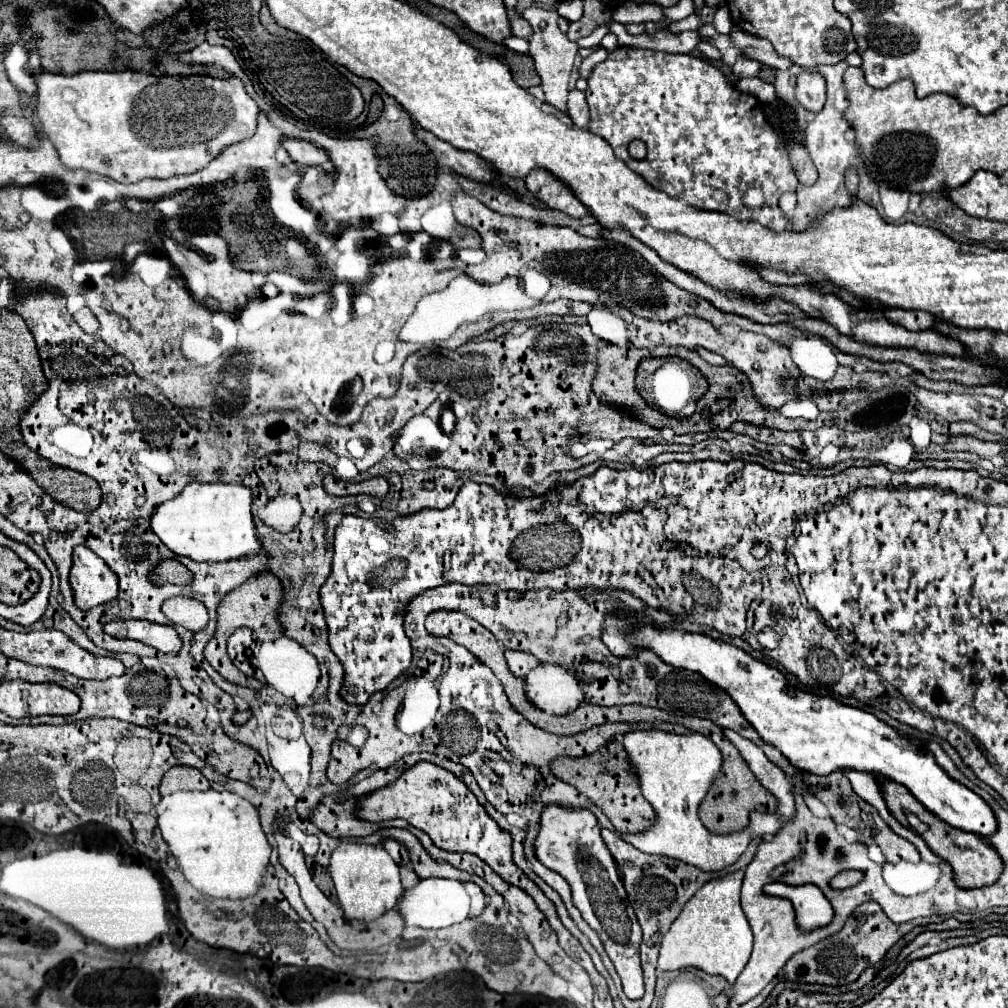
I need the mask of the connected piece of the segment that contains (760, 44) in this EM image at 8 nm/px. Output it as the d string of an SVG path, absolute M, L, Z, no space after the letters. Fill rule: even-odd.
M734 29L730 33L730 37L746 57L752 57L752 59L760 61L762 65L768 65L772 69L790 69L794 65L792 61L788 61L788 57L780 57L774 51L772 43L766 41L766 39L760 39L756 35L748 35L748 33L740 31L740 29Z

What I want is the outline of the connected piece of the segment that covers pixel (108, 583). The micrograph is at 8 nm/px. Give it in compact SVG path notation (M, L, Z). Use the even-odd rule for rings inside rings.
M76 545L72 553L70 587L76 607L86 611L110 603L118 595L118 577L96 553L84 545Z

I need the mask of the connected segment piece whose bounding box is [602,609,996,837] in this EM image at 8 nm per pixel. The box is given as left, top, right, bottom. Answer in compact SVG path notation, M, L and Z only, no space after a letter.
M626 609L608 613L602 625L602 643L616 657L636 657L636 651L650 649L664 663L700 673L712 685L724 689L746 721L756 729L764 743L780 749L780 753L796 765L796 769L826 775L836 769L858 769L888 777L906 785L912 795L932 809L936 817L956 825L968 833L990 837L996 833L996 819L992 809L974 791L950 779L926 749L912 749L912 743L898 735L890 725L876 719L872 713L834 701L832 697L818 697L796 689L788 679L768 663L750 653L702 633L686 633L674 627L656 627L652 623L636 623Z

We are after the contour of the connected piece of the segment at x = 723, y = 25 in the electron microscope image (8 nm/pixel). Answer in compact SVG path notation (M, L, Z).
M724 5L724 7L720 7L720 9L716 11L716 15L714 15L714 27L716 27L716 31L722 33L722 35L728 35L728 33L732 31L733 25L728 6Z

